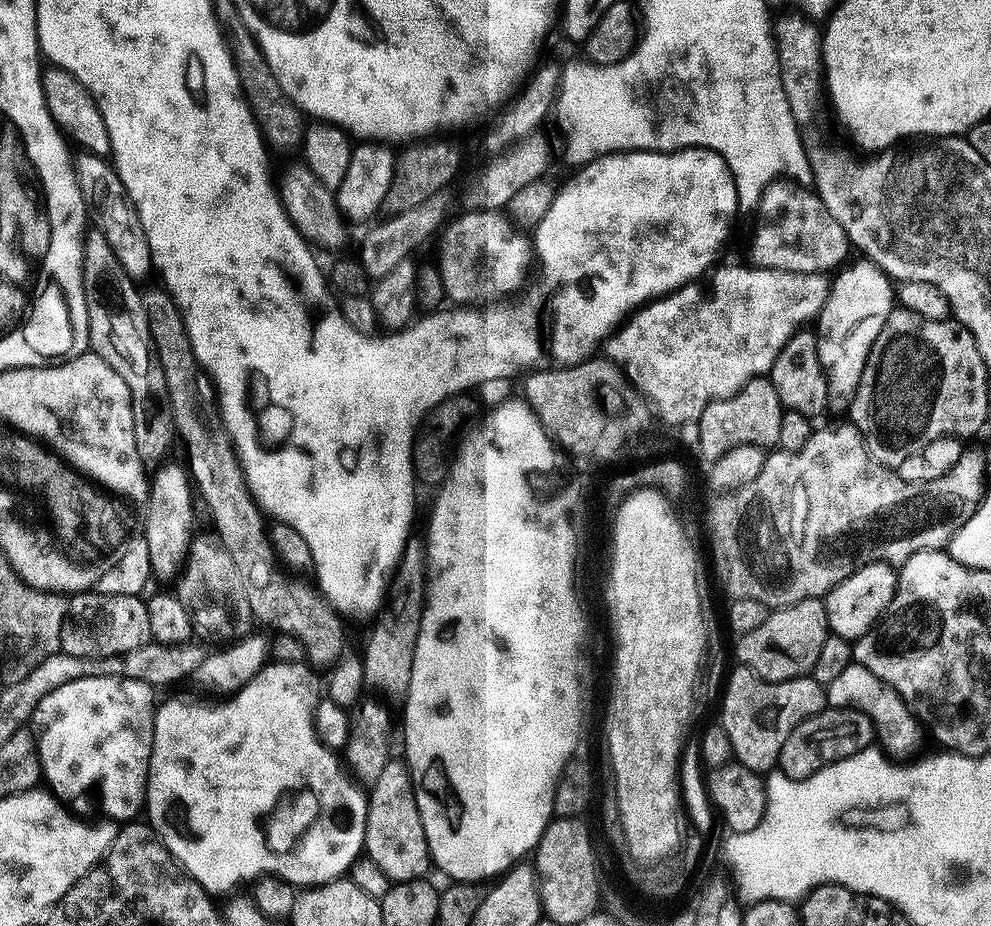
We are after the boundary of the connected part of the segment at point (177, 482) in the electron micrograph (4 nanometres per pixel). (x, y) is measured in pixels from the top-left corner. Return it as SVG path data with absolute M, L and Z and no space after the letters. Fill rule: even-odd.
M165 459L157 467L161 468L156 473L154 471L151 473L148 501L144 504L142 513L142 534L146 538L146 546L150 546L150 566L157 581L159 579L171 581L181 571L183 558L188 553L188 543L194 535L192 529L192 519L196 516L195 510L192 509L194 485L189 477L188 468L180 460L179 464L172 459Z

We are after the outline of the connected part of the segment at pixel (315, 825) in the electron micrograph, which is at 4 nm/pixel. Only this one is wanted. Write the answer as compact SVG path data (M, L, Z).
M269 662L259 672L247 677L225 704L211 704L208 700L161 699L156 705L148 784L144 787L146 816L148 812L148 820L152 823L153 830L160 835L161 842L173 856L169 857L210 894L228 891L231 893L236 890L231 888L236 888L247 880L255 882L261 876L277 876L294 886L329 884L331 880L341 879L351 869L357 856L364 852L368 798L365 789L353 779L349 769L342 763L341 757L327 744L323 744L316 733L316 703L322 698L322 684L321 681L320 684L316 681L314 673L316 672L307 663Z

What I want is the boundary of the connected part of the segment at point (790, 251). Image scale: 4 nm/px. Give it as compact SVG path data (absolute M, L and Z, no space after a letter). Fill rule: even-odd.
M781 178L770 184L762 194L758 205L760 217L756 220L756 234L752 238L751 263L755 267L828 274L849 259L846 230L834 222L830 210L826 210L815 191L804 186L803 183Z

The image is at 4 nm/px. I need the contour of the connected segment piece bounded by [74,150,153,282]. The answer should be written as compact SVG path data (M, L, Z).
M77 151L74 156L74 167L76 181L80 193L84 196L87 211L91 215L92 212L96 215L95 227L99 228L102 234L106 234L110 248L122 262L122 270L126 270L126 274L133 280L143 281L143 276L153 271L152 255L146 242L146 234L142 230L142 222L138 218L138 210L132 205L132 199L128 197L122 178L105 157L95 156L92 152Z

